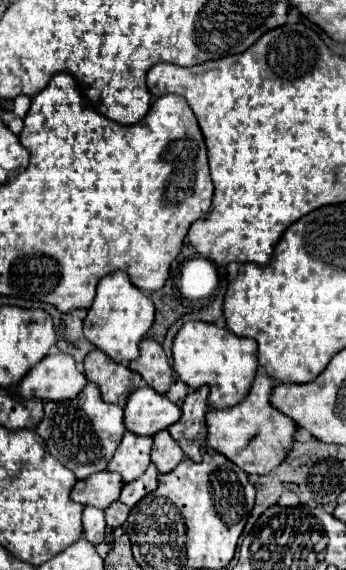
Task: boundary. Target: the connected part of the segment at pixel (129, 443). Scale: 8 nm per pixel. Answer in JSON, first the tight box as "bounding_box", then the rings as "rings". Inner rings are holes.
{"bounding_box":[108,432,152,482],"rings":[[[126,432],[114,458],[108,462],[108,470],[118,472],[124,482],[136,480],[150,464],[150,448],[152,438],[138,436],[134,432]]]}

